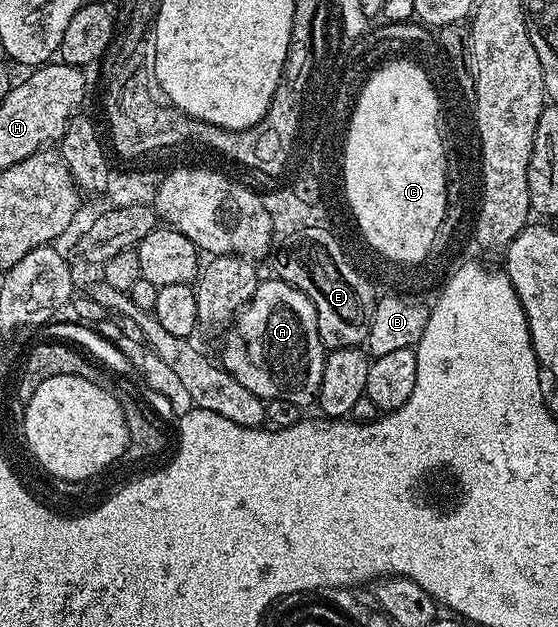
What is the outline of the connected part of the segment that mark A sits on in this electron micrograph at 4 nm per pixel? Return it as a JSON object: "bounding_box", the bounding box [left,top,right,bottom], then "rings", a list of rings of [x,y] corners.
{"bounding_box":[218,276,326,408],"rings":[[[275,276],[269,278],[269,282],[261,281],[257,285],[254,296],[236,315],[227,331],[229,334],[224,342],[224,351],[218,358],[224,369],[234,376],[234,380],[250,388],[254,396],[261,400],[290,400],[304,408],[307,407],[307,402],[317,401],[324,371],[326,351],[318,336],[318,316],[314,312],[314,304],[310,304],[310,300],[305,294],[298,292],[298,288],[281,282]]]}

